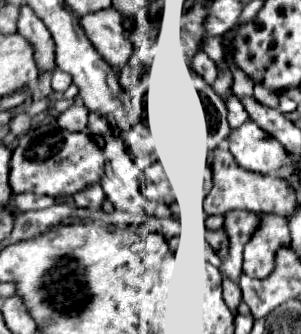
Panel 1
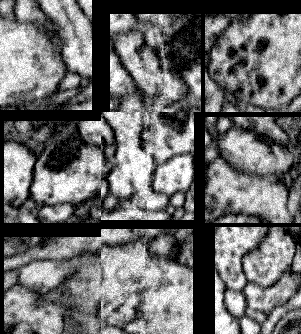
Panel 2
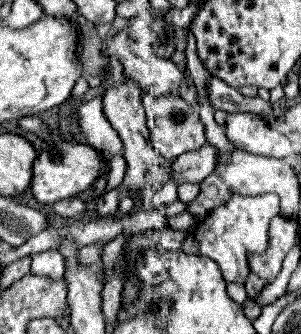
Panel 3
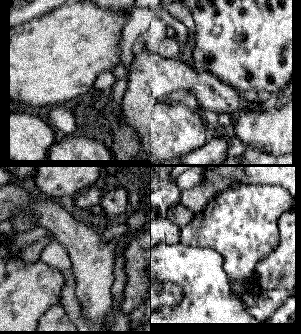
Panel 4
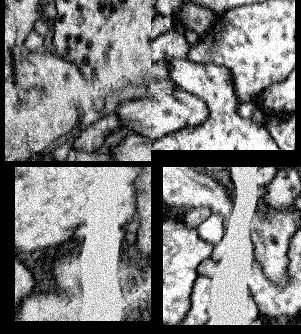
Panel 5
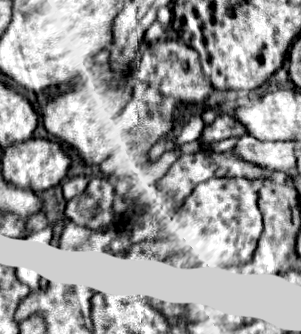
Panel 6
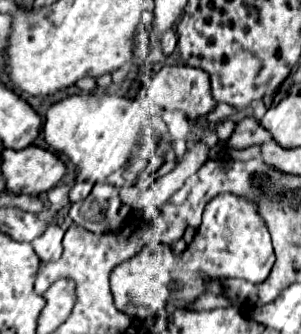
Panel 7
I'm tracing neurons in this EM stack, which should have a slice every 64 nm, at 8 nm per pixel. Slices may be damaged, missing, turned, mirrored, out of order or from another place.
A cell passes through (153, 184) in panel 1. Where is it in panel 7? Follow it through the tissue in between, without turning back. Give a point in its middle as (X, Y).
(247, 131)

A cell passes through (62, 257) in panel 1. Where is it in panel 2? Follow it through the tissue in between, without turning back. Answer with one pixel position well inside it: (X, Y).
(134, 313)

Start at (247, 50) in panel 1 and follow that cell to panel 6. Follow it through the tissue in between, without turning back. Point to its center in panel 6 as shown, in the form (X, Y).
(237, 17)

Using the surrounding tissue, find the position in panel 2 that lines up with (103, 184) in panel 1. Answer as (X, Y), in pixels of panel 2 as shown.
(107, 182)

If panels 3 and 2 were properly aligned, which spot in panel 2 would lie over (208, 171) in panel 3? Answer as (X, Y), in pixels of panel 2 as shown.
(209, 182)

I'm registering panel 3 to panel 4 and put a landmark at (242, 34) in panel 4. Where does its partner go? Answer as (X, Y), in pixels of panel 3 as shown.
(240, 36)

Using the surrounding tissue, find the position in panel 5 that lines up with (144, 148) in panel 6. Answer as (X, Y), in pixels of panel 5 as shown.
(41, 150)

